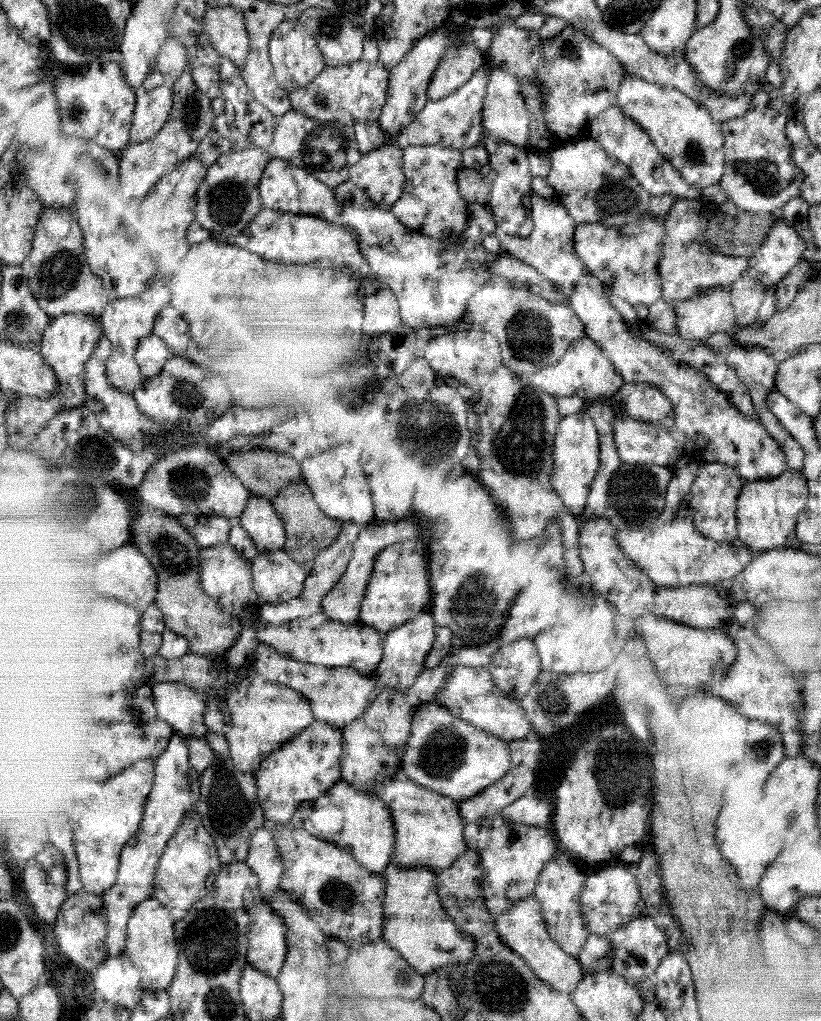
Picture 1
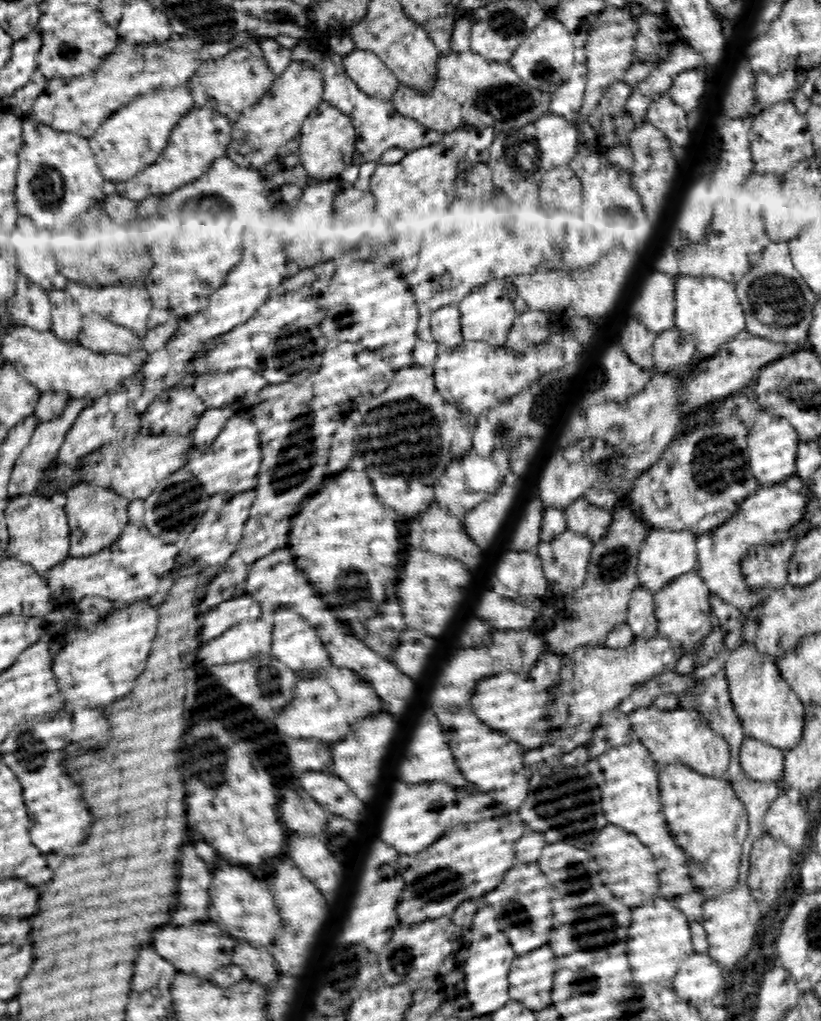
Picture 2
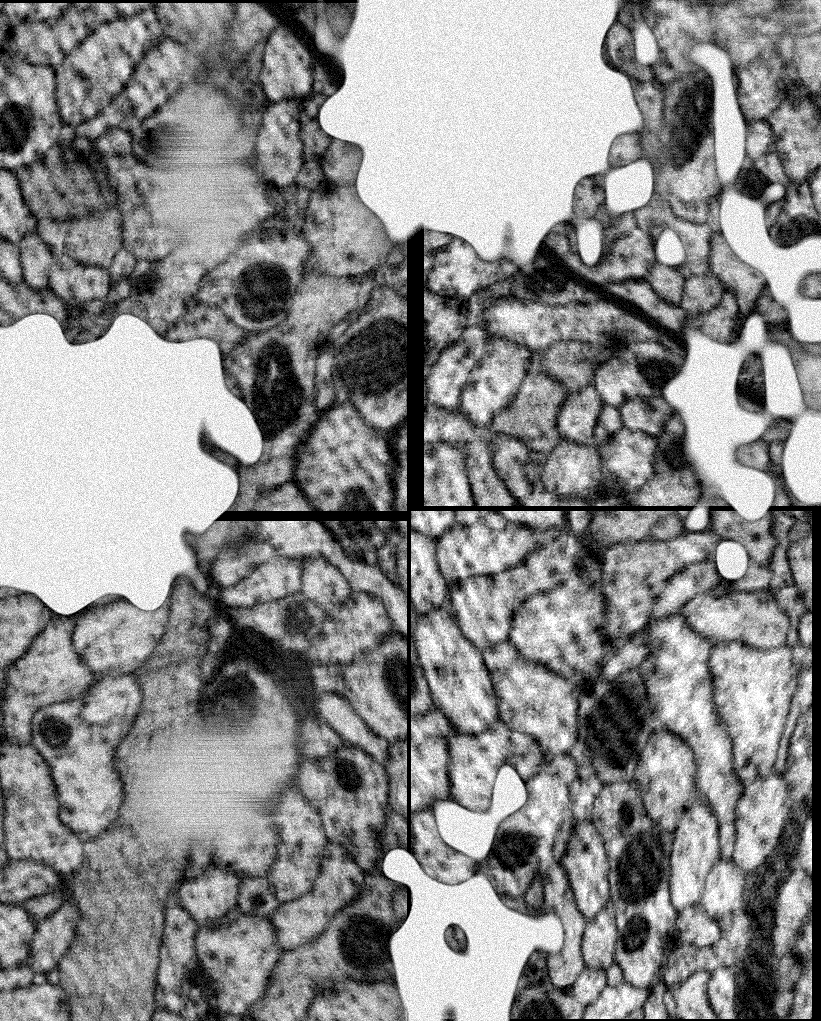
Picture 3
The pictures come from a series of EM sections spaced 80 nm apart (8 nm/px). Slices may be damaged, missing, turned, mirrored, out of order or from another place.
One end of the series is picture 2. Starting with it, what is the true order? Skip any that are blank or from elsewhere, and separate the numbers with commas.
2, 3, 1

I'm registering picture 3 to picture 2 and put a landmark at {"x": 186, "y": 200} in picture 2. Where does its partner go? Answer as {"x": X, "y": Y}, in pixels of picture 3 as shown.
{"x": 144, "y": 127}

